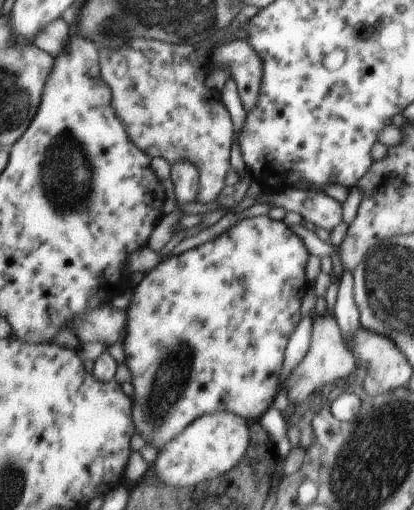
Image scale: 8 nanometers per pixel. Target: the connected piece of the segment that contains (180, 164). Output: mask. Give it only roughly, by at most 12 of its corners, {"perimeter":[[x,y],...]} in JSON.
{"perimeter":[[193,161],[173,163],[177,202],[196,202],[200,172]]}

